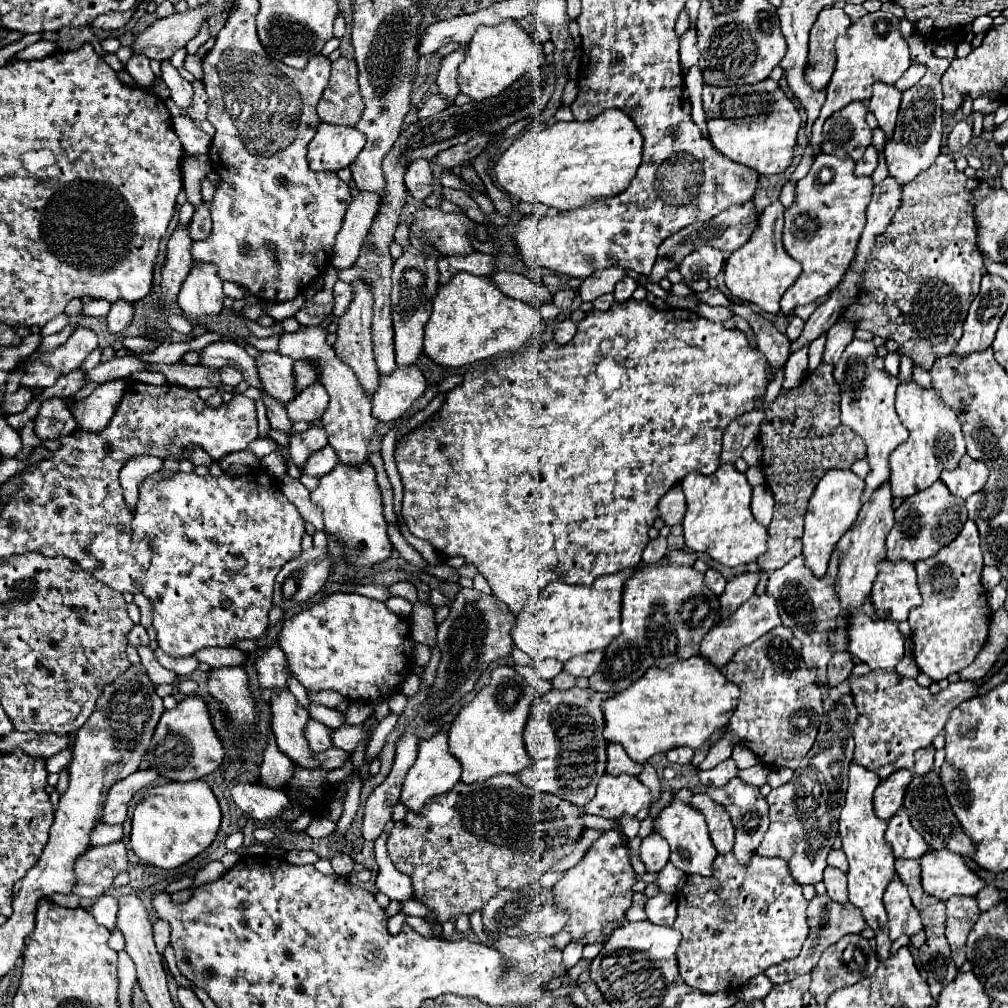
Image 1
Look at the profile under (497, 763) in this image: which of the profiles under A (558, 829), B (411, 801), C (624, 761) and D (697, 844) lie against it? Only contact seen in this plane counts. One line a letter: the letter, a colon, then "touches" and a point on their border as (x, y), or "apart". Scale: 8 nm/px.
A: touches (487, 778)
B: touches (453, 755)
C: apart
D: apart

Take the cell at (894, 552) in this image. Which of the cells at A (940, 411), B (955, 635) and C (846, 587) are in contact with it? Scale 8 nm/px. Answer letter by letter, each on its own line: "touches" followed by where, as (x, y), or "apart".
A: touches (922, 490)
B: touches (945, 546)
C: touches (888, 533)

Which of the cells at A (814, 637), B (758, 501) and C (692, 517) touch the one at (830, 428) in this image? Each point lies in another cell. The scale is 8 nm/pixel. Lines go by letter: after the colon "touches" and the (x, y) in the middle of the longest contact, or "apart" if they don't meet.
A: touches (785, 564)
B: touches (774, 502)
C: touches (767, 545)

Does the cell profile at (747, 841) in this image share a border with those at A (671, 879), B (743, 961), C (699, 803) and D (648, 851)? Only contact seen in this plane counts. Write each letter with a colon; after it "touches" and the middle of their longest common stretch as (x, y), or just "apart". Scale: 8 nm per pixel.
A: apart
B: touches (740, 863)
C: touches (728, 814)
D: apart

